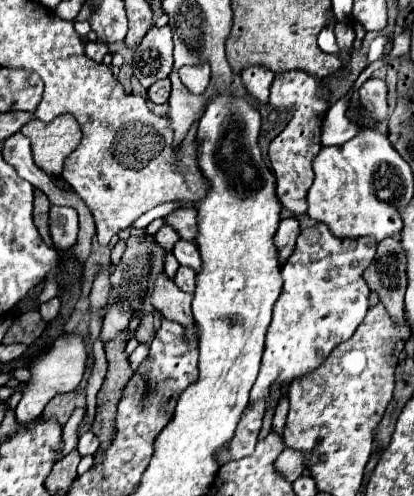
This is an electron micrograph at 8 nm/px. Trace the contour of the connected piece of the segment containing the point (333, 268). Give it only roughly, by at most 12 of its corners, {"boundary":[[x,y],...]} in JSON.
{"boundary":[[302,230],[250,402],[356,332],[374,238]]}

